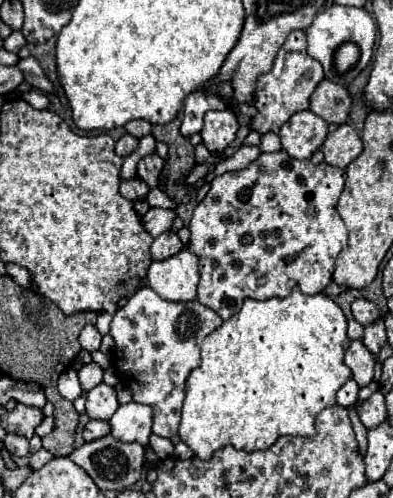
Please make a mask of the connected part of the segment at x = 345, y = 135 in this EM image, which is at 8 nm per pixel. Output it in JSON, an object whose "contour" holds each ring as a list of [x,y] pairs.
{"contour":[[[346,123],[340,125],[336,131],[328,133],[328,137],[322,145],[324,161],[328,165],[340,167],[340,169],[346,169],[362,153],[362,149],[364,149],[364,145],[362,145],[358,131]]]}

